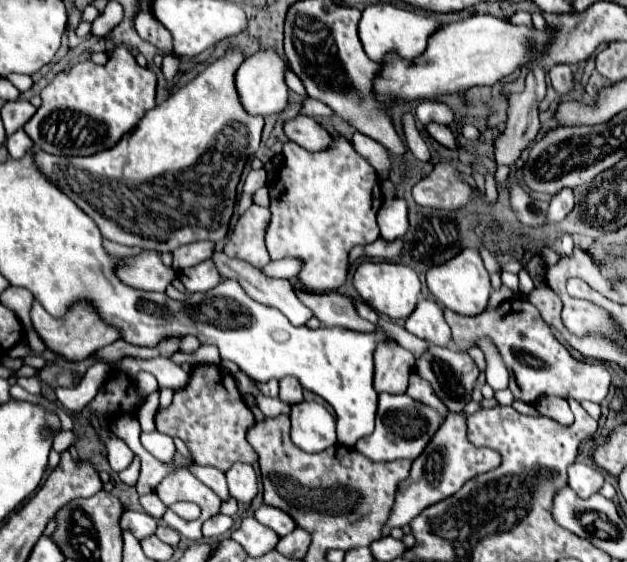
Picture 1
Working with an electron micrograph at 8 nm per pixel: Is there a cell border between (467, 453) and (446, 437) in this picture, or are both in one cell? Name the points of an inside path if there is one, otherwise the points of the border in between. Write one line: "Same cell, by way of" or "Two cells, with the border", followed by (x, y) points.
Same cell, by way of (459, 443)

